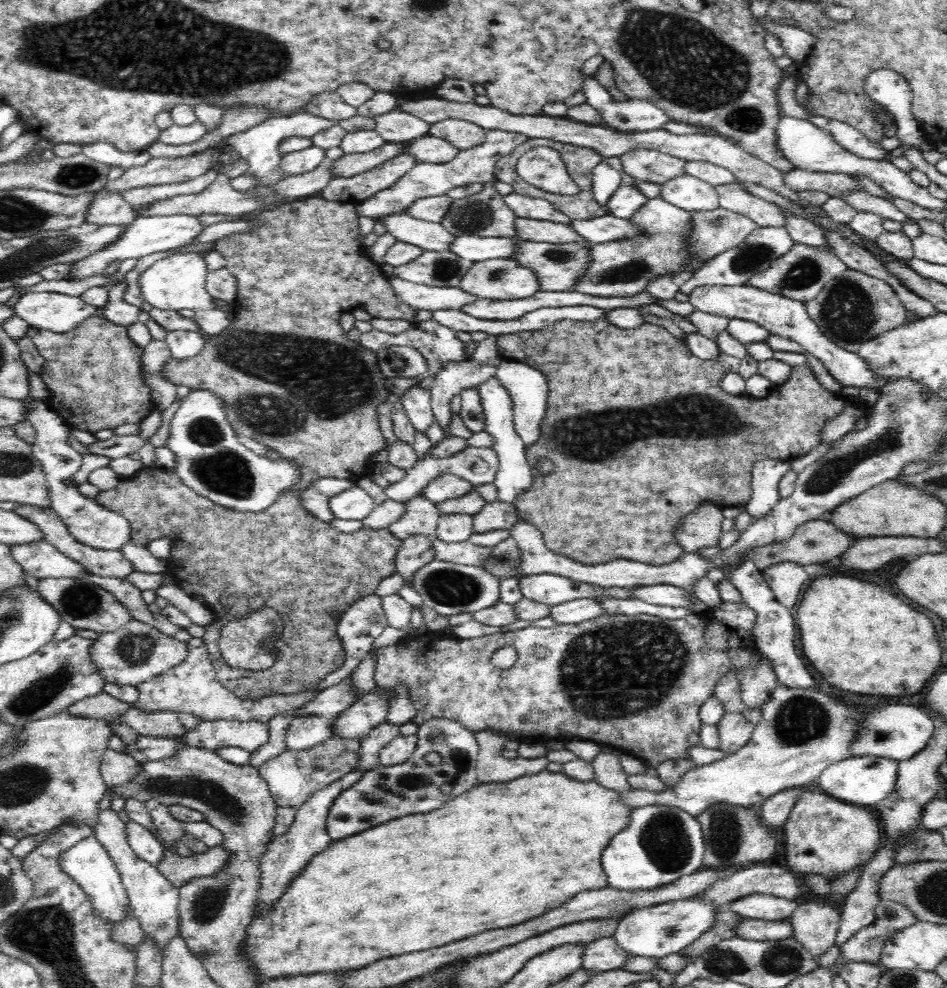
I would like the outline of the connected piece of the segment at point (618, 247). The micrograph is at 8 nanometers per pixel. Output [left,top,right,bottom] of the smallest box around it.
[573,196,692,298]

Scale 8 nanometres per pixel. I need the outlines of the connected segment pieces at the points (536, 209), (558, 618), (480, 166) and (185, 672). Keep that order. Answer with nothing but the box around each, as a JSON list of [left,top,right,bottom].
[[503,194,572,225],[549,598,605,624],[354,130,527,220],[135,637,317,724]]

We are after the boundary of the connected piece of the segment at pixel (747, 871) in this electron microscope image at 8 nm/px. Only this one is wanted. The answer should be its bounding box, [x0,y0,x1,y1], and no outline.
[697,864,804,909]

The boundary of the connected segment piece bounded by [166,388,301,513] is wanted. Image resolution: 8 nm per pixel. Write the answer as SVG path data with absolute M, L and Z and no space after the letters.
M190 388L190 390L190 394L182 401L180 408L172 417L169 437L166 442L167 447L176 457L173 470L179 476L179 479L188 488L194 490L196 494L230 510L257 513L271 507L288 487L299 481L301 474L299 474L297 462L290 462L285 458L271 460L242 445L237 441L236 431L228 422L220 397L201 388Z

